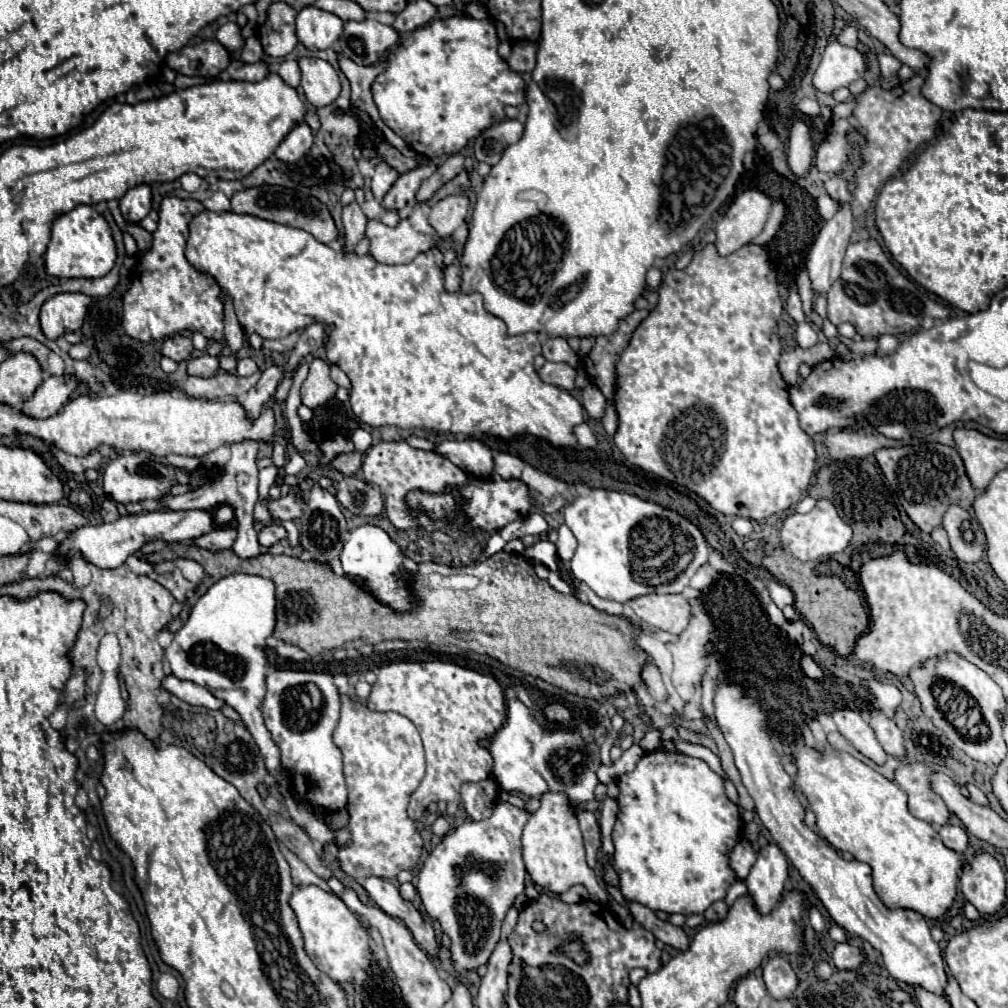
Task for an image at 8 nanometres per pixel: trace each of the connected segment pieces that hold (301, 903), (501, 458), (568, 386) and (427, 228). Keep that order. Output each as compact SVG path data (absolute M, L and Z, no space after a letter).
M301 886L291 896L291 908L299 920L299 928L305 938L305 950L319 970L323 970L337 984L351 982L355 970L369 970L373 952L369 948L369 934L357 920L357 916L345 906L341 898L321 890L319 886Z
M499 452L495 456L495 472L503 478L503 480L515 480L521 476L525 468L525 462L517 456L511 456L507 452Z
M545 362L543 368L539 370L541 380L545 380L547 384L553 384L557 388L563 390L573 390L575 386L575 368L571 368L567 362Z
M416 202L411 216L399 220L399 224L395 228L389 228L389 226L381 224L379 220L369 220L367 236L371 240L371 256L383 264L407 264L417 254L435 248L439 244L439 238L428 222L429 212L430 207L426 203Z

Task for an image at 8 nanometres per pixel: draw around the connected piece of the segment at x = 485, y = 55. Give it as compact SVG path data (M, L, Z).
M451 16L433 20L409 34L391 54L389 66L371 86L373 100L385 124L399 134L417 154L443 158L457 154L491 124L505 120L505 106L521 106L525 102L525 80L521 72L513 72L497 54L499 38L493 22L475 20L471 16Z

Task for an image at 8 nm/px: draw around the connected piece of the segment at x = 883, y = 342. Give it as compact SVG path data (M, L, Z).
M881 336L879 338L879 348L877 348L879 356L885 356L887 352L893 352L897 348L897 344L899 344L897 336Z

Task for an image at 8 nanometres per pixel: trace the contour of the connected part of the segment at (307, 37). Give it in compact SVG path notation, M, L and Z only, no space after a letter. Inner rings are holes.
M315 6L297 12L297 38L309 50L327 50L343 32L343 20Z

